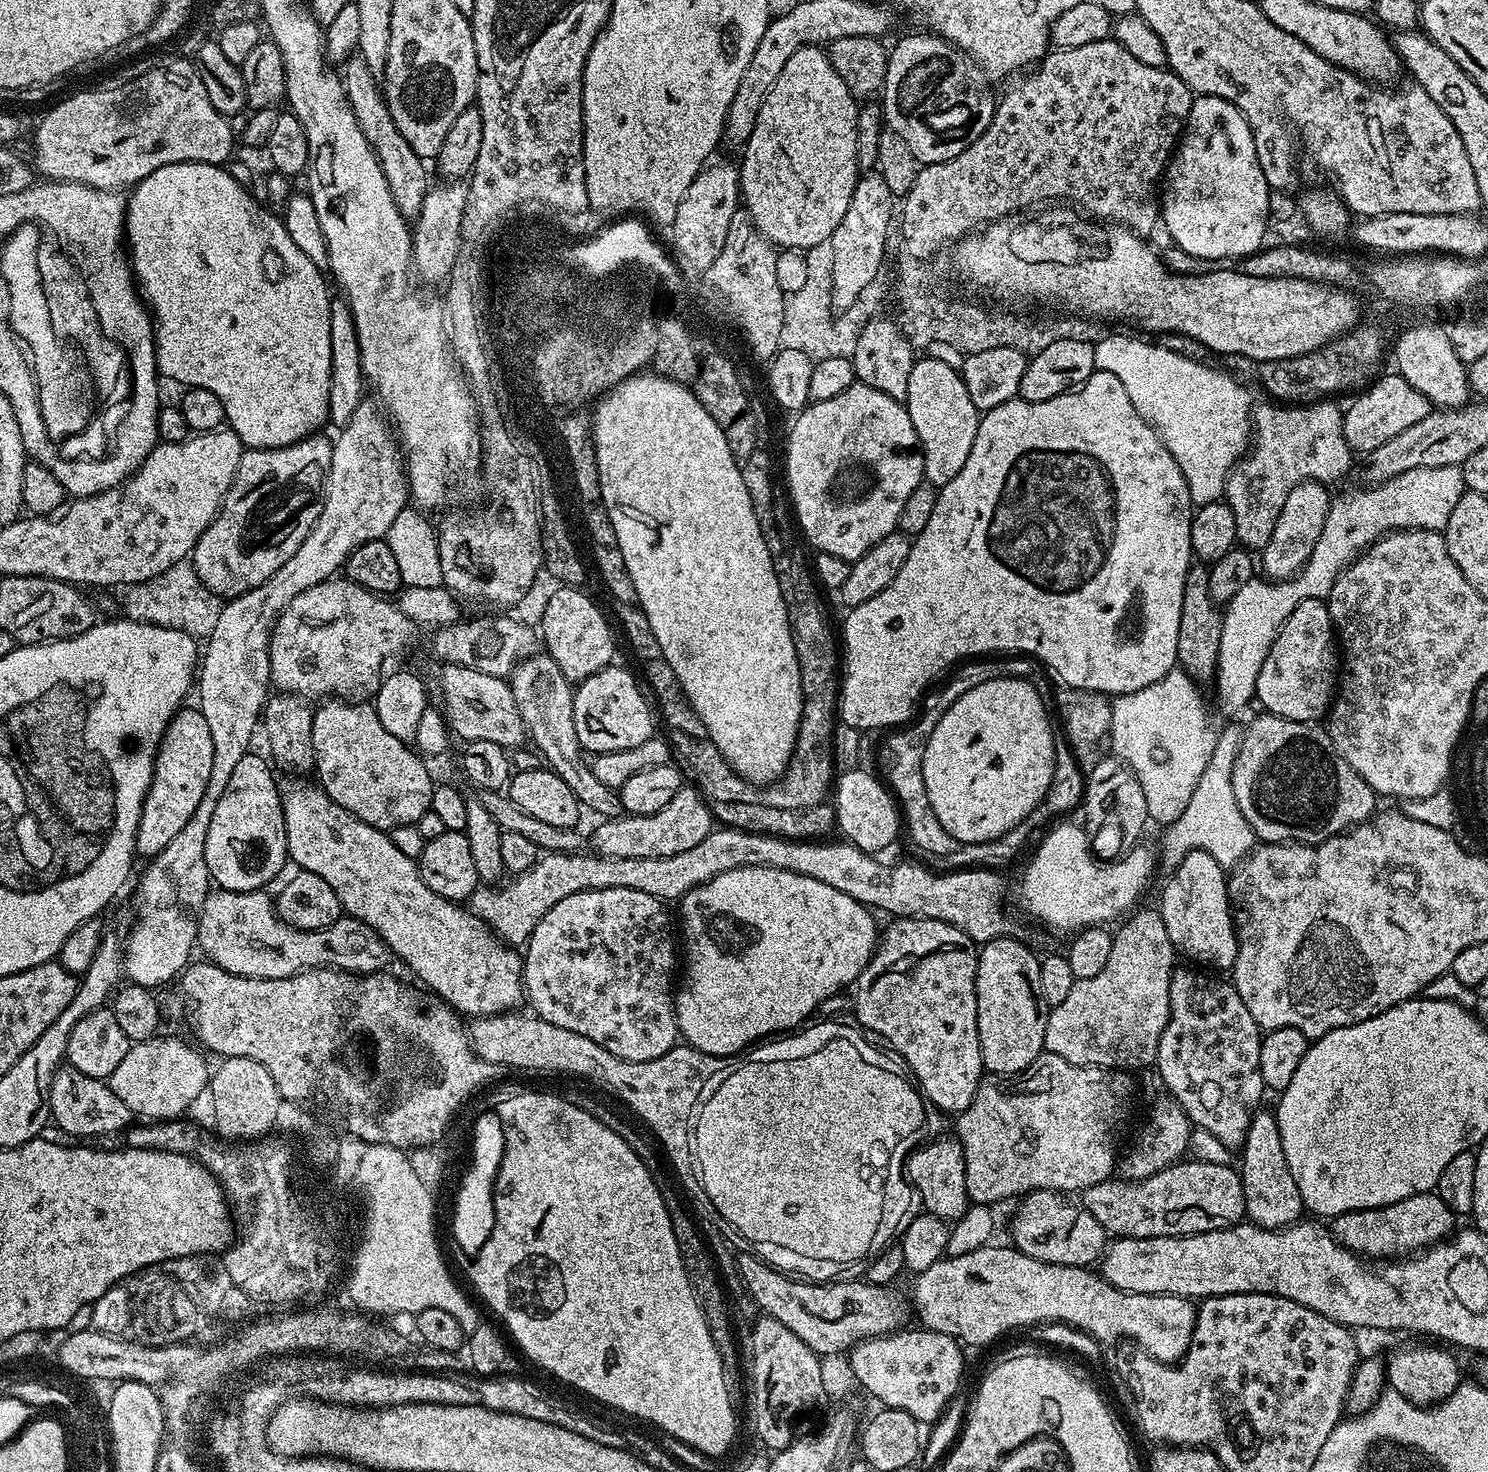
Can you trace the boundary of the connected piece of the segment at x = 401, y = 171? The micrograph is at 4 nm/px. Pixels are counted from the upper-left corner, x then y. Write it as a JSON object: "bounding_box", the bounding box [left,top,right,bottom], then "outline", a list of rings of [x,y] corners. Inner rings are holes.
{"bounding_box":[342,52,430,220],"outline":[[[358,52],[344,61],[342,79],[344,91],[351,104],[351,109],[354,110],[354,116],[358,119],[359,128],[365,135],[366,142],[370,143],[371,148],[374,149],[383,173],[386,175],[390,196],[393,198],[394,204],[404,219],[414,220],[420,215],[422,202],[425,201],[425,194],[430,187],[425,161],[415,154],[413,147],[398,130],[397,123],[394,122],[393,115],[390,114],[388,103],[383,97],[379,79]]]}

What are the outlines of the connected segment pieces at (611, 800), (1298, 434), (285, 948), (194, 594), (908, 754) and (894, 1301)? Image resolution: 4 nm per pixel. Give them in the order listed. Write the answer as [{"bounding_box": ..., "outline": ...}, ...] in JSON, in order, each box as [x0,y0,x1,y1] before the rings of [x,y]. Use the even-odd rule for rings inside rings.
[{"bounding_box":[510,654,621,818],"outline":[[[547,654],[525,655],[512,671],[510,683],[514,702],[518,702],[518,714],[522,714],[527,739],[536,743],[537,750],[544,755],[543,763],[556,772],[558,778],[570,786],[570,790],[574,790],[578,802],[587,811],[589,808],[597,812],[600,818],[621,815],[617,789],[602,786],[602,782],[594,778],[591,763],[582,755],[578,730],[574,730],[574,688],[562,670],[558,670],[558,662],[554,662],[554,658]]]},{"bounding_box":[1223,402,1354,550],"outline":[[[1336,402],[1303,406],[1267,403],[1255,405],[1254,439],[1229,472],[1223,490],[1230,510],[1234,510],[1237,541],[1249,550],[1264,549],[1290,490],[1304,480],[1331,482],[1347,472],[1349,475],[1354,468],[1354,453],[1344,437],[1341,405]]]},{"bounding_box":[196,891,390,978],"outline":[[[209,891],[204,905],[200,907],[196,922],[196,942],[199,951],[204,951],[211,963],[218,965],[235,976],[246,978],[290,978],[309,968],[335,968],[342,972],[367,974],[383,972],[389,966],[390,953],[384,939],[366,922],[355,920],[353,916],[344,914],[338,922],[329,928],[319,928],[311,932],[290,926],[280,919],[279,912],[271,895],[267,891],[259,892],[225,892]]]},{"bounding_box":[123,559,222,640],"outline":[[[189,559],[178,561],[146,582],[127,585],[123,592],[123,615],[127,619],[182,630],[198,640],[207,639],[213,632],[222,607],[221,601],[198,578]]]},{"bounding_box":[886,658,1054,777],"outline":[[[976,658],[971,662],[961,663],[952,674],[953,676],[937,692],[929,691],[923,697],[922,711],[919,713],[920,720],[918,716],[907,726],[893,731],[886,738],[889,743],[887,754],[893,771],[898,776],[911,773],[910,775],[917,777],[922,774],[921,760],[926,754],[926,742],[930,742],[930,734],[934,734],[934,726],[938,726],[938,722],[942,722],[942,714],[946,714],[946,710],[950,710],[950,706],[954,706],[954,702],[958,702],[958,698],[962,698],[962,694],[966,694],[966,690],[974,690],[974,686],[982,686],[982,682],[996,680],[999,676],[1015,676],[1018,680],[1030,681],[1034,690],[1038,690],[1038,694],[1045,702],[1051,701],[1054,696],[1053,685],[1051,683],[1048,685],[1048,680],[1044,677],[1045,669],[1037,666],[1028,658]]]},{"bounding_box":[738,1252,904,1358],"outline":[[[746,1252],[738,1258],[738,1272],[753,1300],[758,1304],[760,1310],[765,1315],[782,1322],[787,1329],[794,1330],[810,1350],[814,1350],[817,1356],[827,1358],[847,1353],[856,1344],[863,1340],[872,1340],[876,1336],[887,1336],[899,1329],[904,1320],[904,1304],[900,1301],[900,1296],[896,1292],[891,1292],[891,1287],[883,1284],[870,1284],[863,1279],[860,1280],[840,1280],[837,1284],[832,1284],[827,1288],[824,1284],[803,1284],[795,1277],[785,1274],[753,1253]]]}]

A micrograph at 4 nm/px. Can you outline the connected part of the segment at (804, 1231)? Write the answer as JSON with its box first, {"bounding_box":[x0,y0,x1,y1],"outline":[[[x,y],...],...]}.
{"bounding_box":[699,1040,926,1264],"outline":[[[828,1040],[817,1052],[808,1052],[805,1056],[794,1055],[793,1064],[787,1064],[783,1058],[754,1059],[753,1067],[744,1068],[728,1080],[717,1098],[708,1104],[702,1117],[702,1128],[699,1130],[700,1164],[704,1164],[704,1184],[708,1184],[704,1192],[712,1192],[707,1203],[716,1207],[717,1214],[726,1223],[733,1224],[731,1227],[740,1232],[745,1240],[755,1237],[758,1240],[776,1241],[777,1244],[793,1248],[797,1258],[804,1259],[805,1256],[808,1262],[815,1262],[819,1257],[827,1257],[830,1262],[844,1260],[849,1264],[860,1259],[863,1261],[873,1251],[872,1235],[880,1225],[881,1195],[888,1188],[884,1164],[890,1163],[899,1154],[900,1147],[926,1124],[926,1101],[917,1085],[907,1075],[904,1076],[883,1068],[870,1053],[863,1052],[852,1040]]]}

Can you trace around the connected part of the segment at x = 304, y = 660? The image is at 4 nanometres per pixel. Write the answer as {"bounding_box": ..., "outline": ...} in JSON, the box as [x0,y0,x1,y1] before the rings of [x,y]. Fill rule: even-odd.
{"bounding_box":[268,578,418,702],"outline":[[[347,578],[323,580],[318,586],[310,586],[310,590],[302,590],[302,594],[298,594],[294,598],[294,602],[290,602],[288,609],[280,613],[280,617],[277,618],[276,624],[272,627],[272,642],[268,645],[268,653],[272,659],[272,684],[281,692],[292,692],[295,696],[301,696],[303,700],[309,702],[324,702],[329,698],[360,698],[363,697],[360,696],[363,692],[375,693],[382,679],[382,673],[385,671],[384,663],[391,656],[406,651],[415,642],[416,631],[418,631],[418,625],[414,621],[397,608],[395,603],[391,601],[389,603],[386,600],[389,599],[386,599],[383,595],[368,592],[362,586],[358,586],[353,580]]]}

